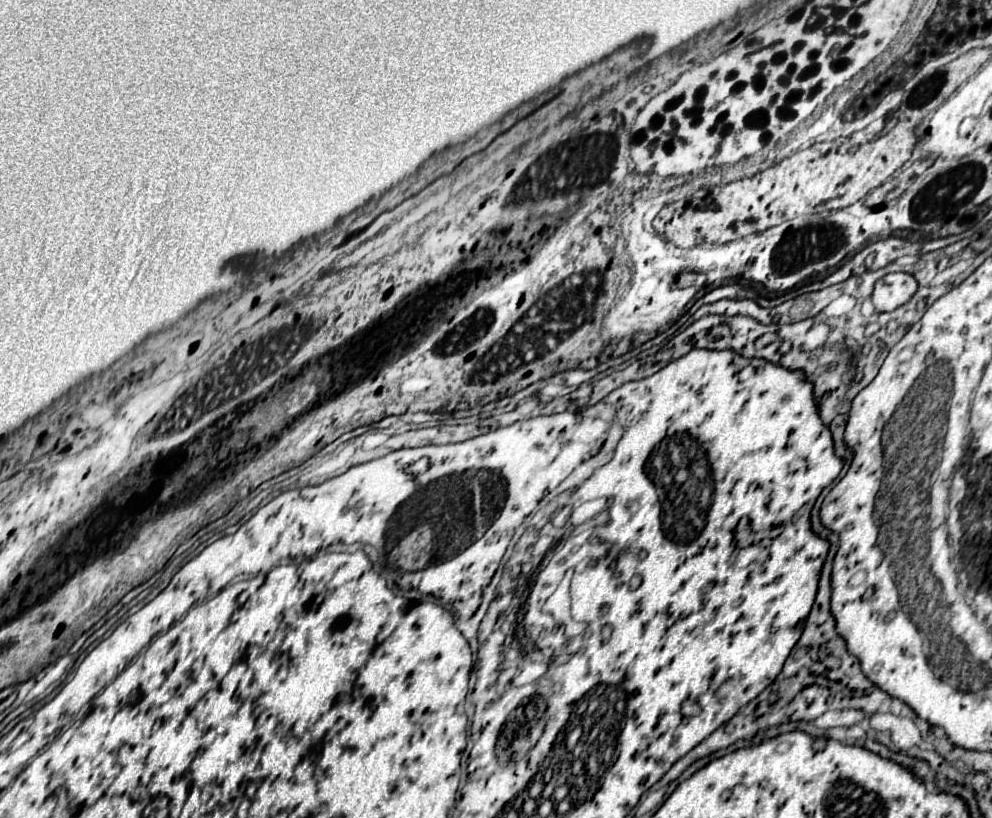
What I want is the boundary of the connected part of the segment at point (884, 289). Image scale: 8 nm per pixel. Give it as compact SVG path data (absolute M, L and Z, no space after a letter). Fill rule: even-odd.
M889 273L875 283L875 291L871 295L875 311L893 311L905 305L917 291L919 283L909 273Z

